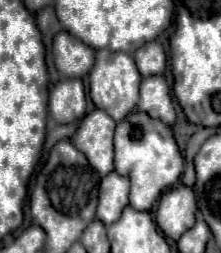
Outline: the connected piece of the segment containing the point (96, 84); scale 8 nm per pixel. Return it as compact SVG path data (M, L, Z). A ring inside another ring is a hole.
M108 48L96 52L96 62L90 72L90 98L96 108L106 110L116 122L124 120L130 112L136 110L138 102L138 86L140 86L140 72L134 64L134 58L126 52L112 52Z

